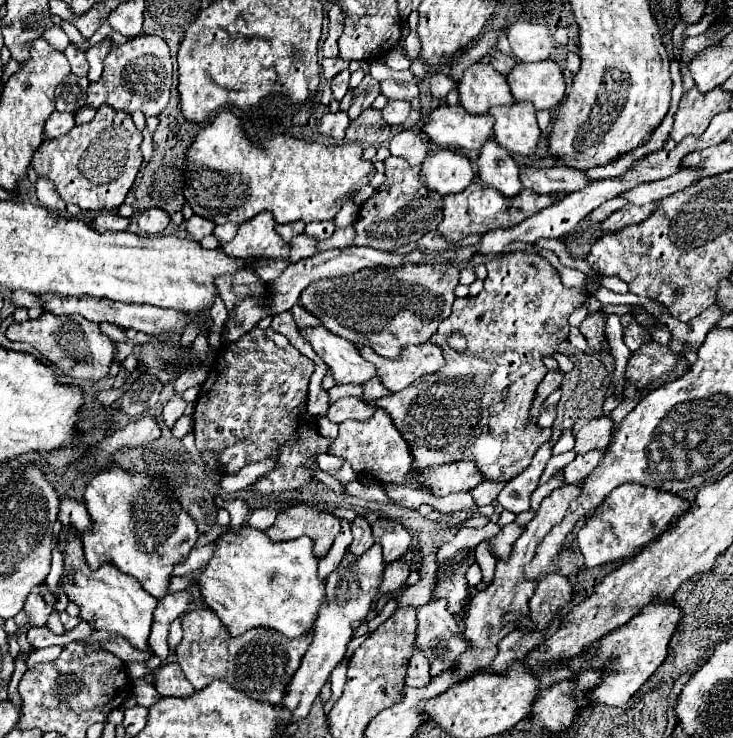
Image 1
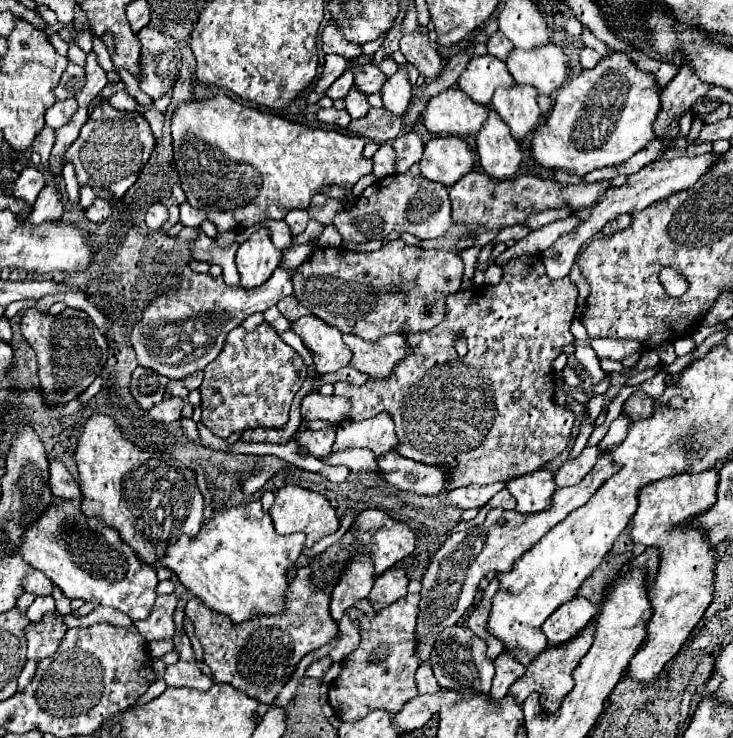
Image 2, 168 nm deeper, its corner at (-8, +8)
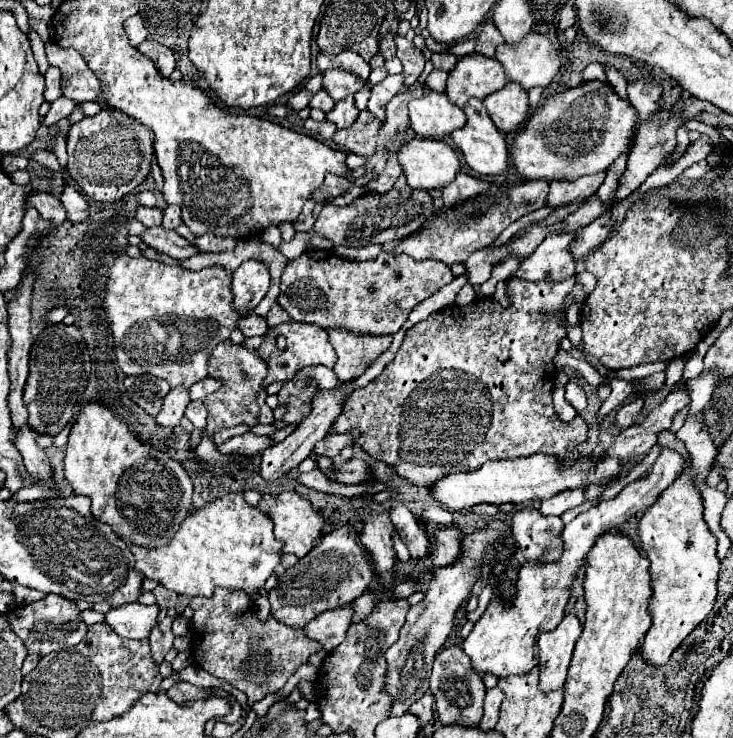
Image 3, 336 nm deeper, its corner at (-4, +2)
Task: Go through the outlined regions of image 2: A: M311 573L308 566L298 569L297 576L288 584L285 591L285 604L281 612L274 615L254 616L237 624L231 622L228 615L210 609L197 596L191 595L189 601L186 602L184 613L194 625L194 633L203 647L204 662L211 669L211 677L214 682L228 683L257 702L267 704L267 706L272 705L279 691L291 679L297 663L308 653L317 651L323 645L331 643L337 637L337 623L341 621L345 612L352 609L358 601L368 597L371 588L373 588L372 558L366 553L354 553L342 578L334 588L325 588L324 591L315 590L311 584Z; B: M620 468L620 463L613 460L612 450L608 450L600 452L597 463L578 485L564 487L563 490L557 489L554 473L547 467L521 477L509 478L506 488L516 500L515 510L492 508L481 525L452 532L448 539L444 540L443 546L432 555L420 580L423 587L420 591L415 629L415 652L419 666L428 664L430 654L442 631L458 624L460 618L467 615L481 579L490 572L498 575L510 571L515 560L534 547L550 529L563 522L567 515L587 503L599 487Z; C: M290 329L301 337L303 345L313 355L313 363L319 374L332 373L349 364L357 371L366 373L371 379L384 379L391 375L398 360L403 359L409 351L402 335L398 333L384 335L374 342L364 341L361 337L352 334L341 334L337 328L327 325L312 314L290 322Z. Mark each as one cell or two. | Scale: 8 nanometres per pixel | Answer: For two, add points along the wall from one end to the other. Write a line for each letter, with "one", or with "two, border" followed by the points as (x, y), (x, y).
A: two, border (332, 588), (327, 610), (330, 617), (336, 623)
B: two, border (556, 488), (551, 496), (551, 505), (544, 510), (538, 513), (520, 513), (514, 510)
C: two, border (342, 334), (341, 340), (351, 353), (348, 363)

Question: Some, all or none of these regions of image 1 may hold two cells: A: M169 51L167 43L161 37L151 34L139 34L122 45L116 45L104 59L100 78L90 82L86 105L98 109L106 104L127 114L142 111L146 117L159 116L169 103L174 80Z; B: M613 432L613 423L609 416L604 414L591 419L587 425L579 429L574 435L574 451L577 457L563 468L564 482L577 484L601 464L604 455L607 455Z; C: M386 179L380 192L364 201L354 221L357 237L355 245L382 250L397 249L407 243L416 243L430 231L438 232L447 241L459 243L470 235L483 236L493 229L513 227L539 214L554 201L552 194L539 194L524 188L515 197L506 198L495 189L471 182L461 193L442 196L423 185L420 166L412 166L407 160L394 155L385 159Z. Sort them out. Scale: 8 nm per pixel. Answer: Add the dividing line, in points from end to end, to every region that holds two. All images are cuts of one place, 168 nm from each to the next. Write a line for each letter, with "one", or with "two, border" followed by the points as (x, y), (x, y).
A: one
B: two, border (607, 448), (592, 449), (577, 454)
C: two, border (444, 196), (442, 218), (438, 222), (437, 228)

